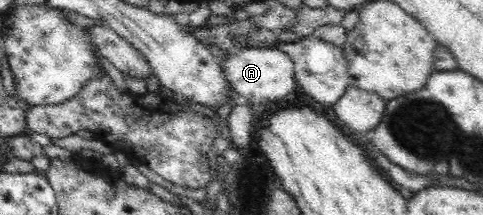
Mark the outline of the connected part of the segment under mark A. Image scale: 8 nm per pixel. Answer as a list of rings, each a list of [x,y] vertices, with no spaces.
[[[253,47],[234,50],[230,52],[223,72],[235,92],[239,96],[247,98],[250,105],[274,104],[298,89],[294,74],[294,63],[285,52],[279,49]]]

